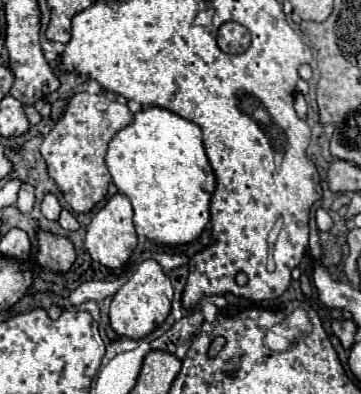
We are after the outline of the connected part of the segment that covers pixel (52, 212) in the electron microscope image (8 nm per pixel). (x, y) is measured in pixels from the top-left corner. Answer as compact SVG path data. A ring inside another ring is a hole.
M45 195L43 203L41 203L41 213L49 219L49 221L57 221L59 213L61 213L61 205L57 201L55 195Z

